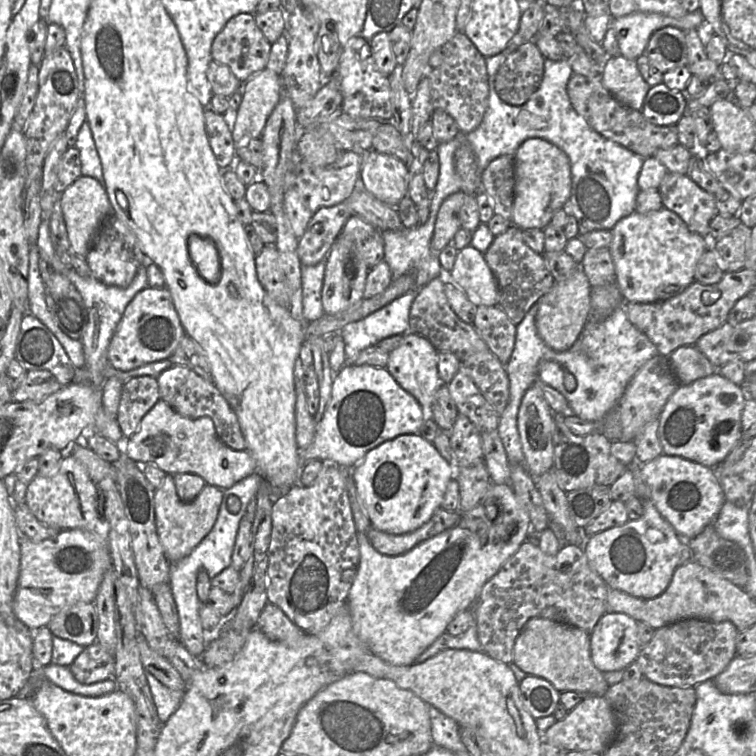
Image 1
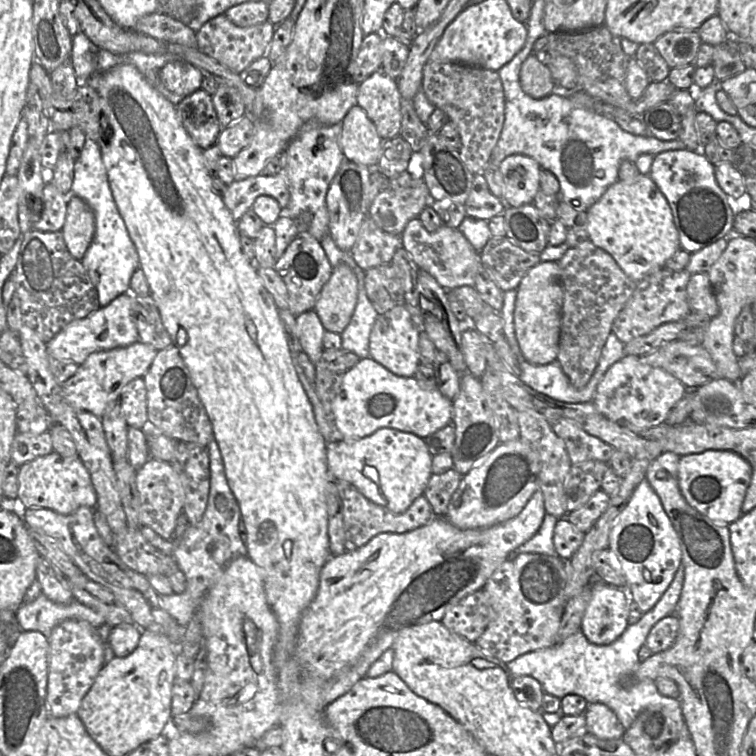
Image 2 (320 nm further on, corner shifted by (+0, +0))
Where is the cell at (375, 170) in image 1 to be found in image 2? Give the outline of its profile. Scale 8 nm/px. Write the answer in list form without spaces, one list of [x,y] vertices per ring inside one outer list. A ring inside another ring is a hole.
[[[358,105],[353,106],[341,126],[340,146],[345,160],[376,168],[384,140],[365,111]]]

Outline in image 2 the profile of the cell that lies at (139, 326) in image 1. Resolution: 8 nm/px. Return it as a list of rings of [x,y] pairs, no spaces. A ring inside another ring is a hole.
[[[131,293],[119,295],[89,316],[70,322],[46,343],[48,355],[80,366],[94,352],[127,347],[138,342],[139,335],[133,318],[134,296]]]

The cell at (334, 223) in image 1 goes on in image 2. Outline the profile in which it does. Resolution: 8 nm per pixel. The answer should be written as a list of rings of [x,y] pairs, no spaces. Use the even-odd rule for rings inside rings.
[[[299,232],[277,260],[274,269],[283,279],[288,291],[288,310],[297,316],[312,310],[332,269],[321,243],[308,232]]]

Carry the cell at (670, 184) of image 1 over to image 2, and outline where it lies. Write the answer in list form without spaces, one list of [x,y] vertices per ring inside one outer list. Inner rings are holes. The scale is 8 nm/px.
[[[669,150],[654,156],[654,161],[648,174],[666,198],[673,214],[674,223],[679,233],[680,248],[694,254],[702,248],[722,238],[733,235],[734,218],[737,207],[728,195],[718,185],[714,165],[701,151]]]

